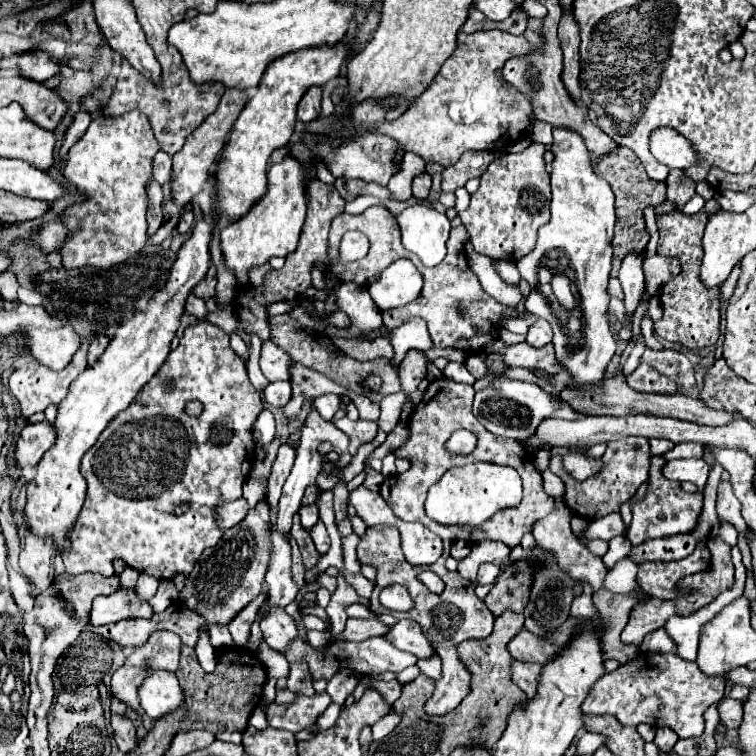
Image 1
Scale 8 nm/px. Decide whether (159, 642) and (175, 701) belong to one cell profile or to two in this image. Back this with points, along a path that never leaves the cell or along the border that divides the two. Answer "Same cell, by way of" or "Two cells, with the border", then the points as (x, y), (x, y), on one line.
Two cells, with the border (153, 720), (141, 708), (137, 692), (138, 687), (155, 670), (165, 669), (176, 672)

